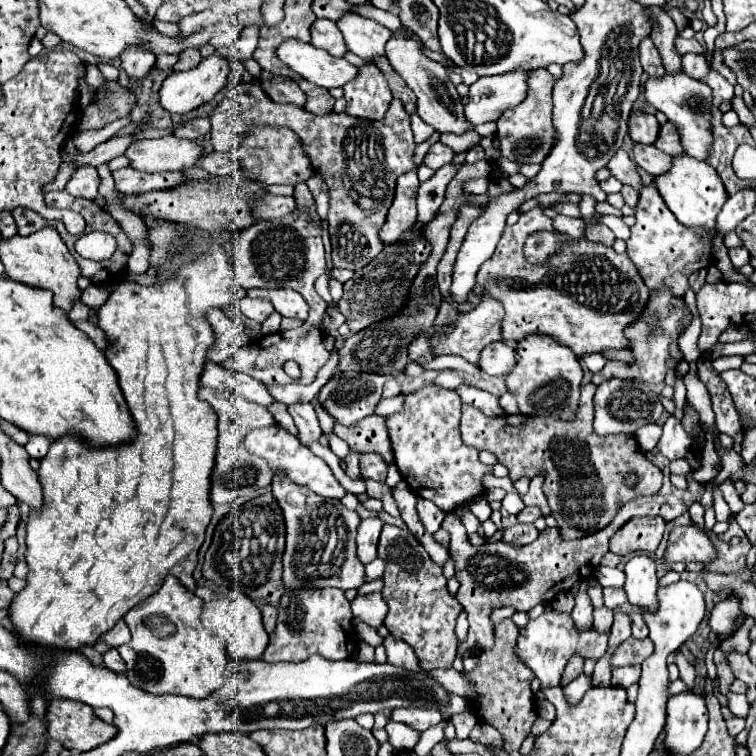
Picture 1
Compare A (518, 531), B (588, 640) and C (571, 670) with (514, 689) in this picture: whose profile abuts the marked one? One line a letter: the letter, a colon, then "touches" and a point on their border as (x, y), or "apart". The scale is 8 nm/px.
A: apart
B: touches (521, 658)
C: apart

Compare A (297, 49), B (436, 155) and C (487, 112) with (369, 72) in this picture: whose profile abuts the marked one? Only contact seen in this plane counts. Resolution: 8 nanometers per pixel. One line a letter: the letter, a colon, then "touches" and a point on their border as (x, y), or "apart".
A: touches (351, 79)
B: apart
C: apart

